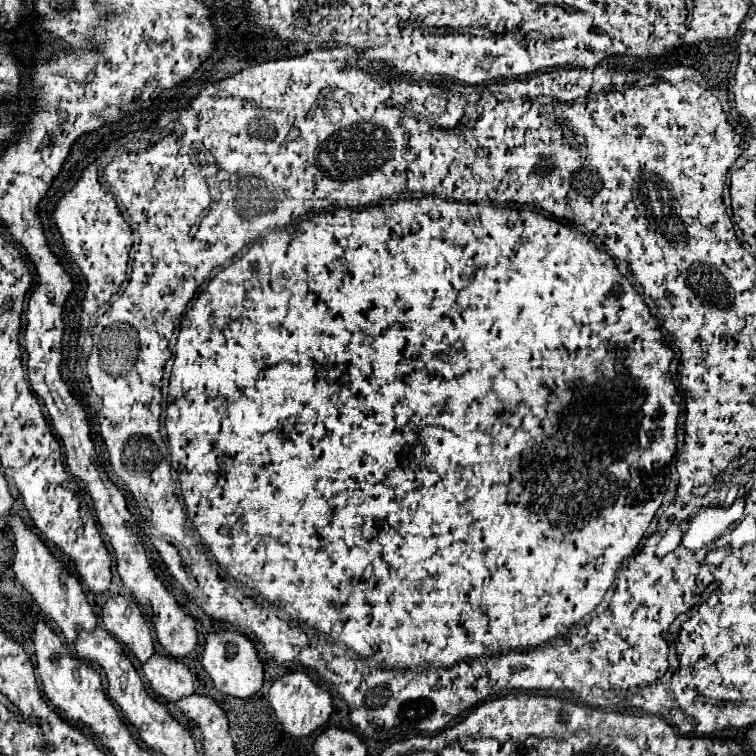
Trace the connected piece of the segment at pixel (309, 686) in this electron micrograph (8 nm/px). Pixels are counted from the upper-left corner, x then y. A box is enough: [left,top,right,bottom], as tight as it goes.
[270,672,332,736]

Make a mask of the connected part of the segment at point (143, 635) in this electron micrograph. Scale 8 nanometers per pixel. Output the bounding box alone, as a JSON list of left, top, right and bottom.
[102,594,154,664]

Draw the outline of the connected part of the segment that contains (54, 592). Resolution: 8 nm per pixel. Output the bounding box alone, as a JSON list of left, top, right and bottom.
[6,512,96,644]

